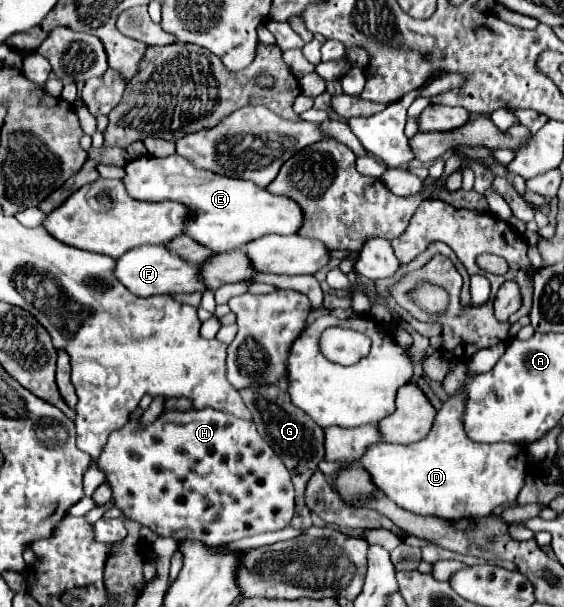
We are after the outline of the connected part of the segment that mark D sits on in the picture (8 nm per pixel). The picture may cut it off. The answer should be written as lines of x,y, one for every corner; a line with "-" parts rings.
464,387
458,389
454,397
450,397
442,409
436,415
434,427
418,443
410,445
396,445
396,443
374,443
368,447
366,455
362,457
360,465
374,477
376,487
388,495
398,507
418,513
418,515
434,515
442,519
456,519
456,517
488,517
496,507
514,503
520,489
524,487
524,479
528,473
534,471
532,461
528,459
528,453
522,445
516,443
480,443
472,441
460,419
464,417
464,403
466,403
466,391

